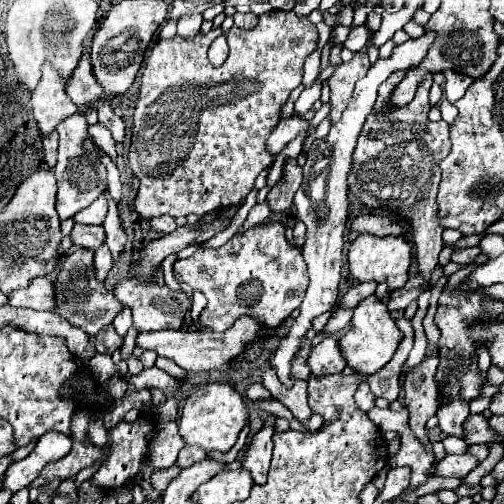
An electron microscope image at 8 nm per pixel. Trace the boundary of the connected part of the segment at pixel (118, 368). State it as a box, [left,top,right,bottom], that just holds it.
[89,353,128,384]

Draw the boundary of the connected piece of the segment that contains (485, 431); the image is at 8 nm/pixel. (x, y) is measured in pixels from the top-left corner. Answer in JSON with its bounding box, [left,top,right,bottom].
[464,415,494,443]

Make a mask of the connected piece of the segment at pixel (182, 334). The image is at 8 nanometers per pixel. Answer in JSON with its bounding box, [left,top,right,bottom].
[136,317,266,371]

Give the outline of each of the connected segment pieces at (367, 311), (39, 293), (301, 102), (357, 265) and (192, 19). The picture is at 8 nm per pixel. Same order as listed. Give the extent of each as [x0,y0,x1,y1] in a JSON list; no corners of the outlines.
[[338,295,402,375],[8,277,54,311],[294,81,322,114],[348,235,412,289],[178,15,202,39]]

